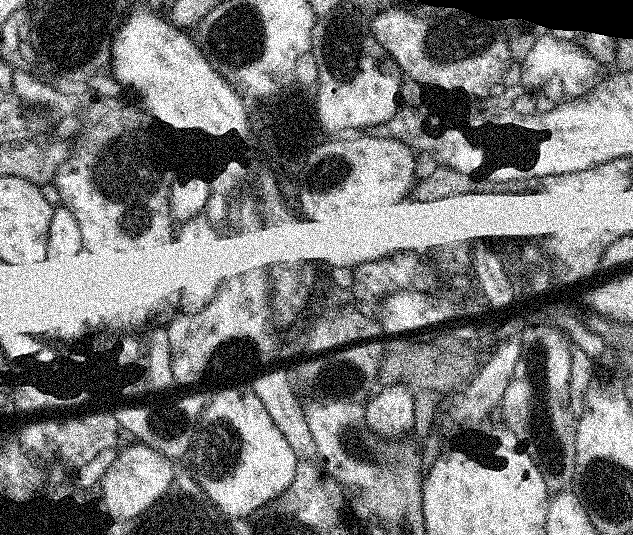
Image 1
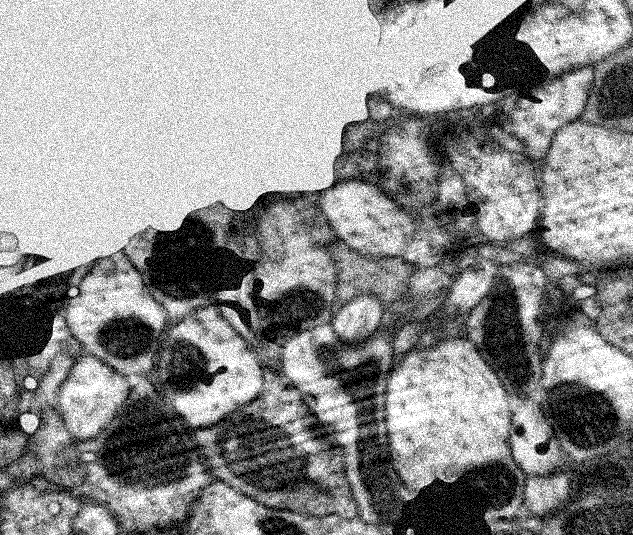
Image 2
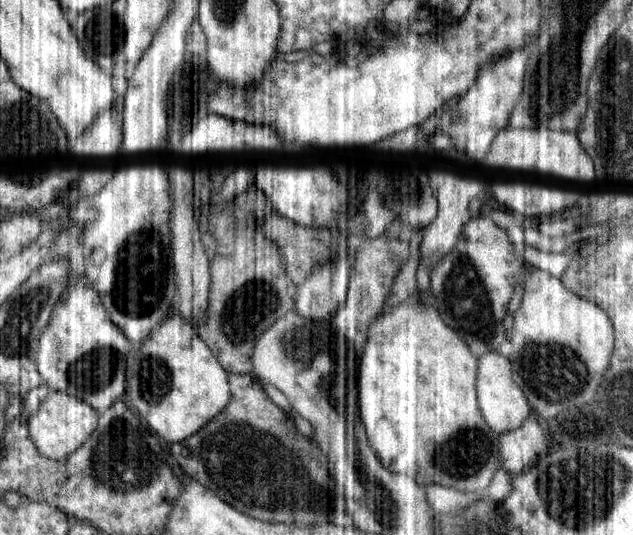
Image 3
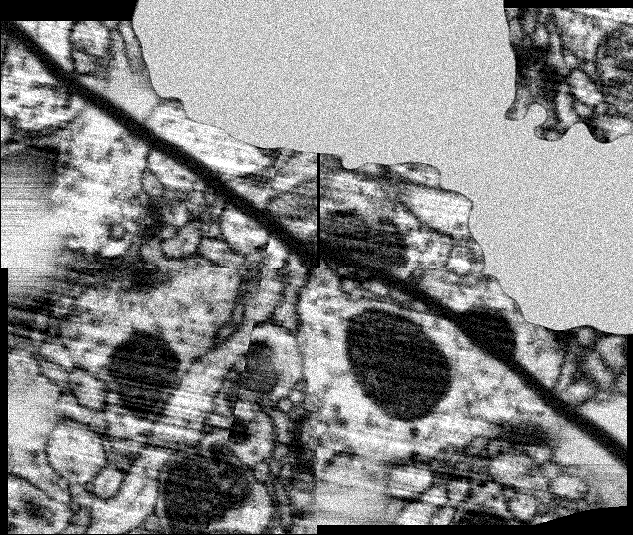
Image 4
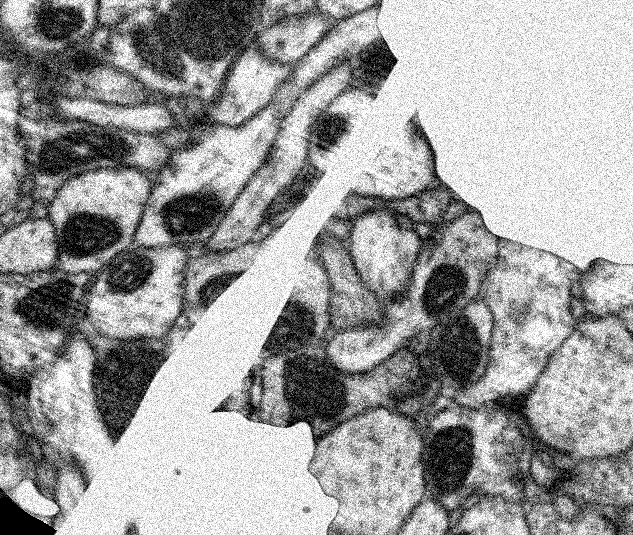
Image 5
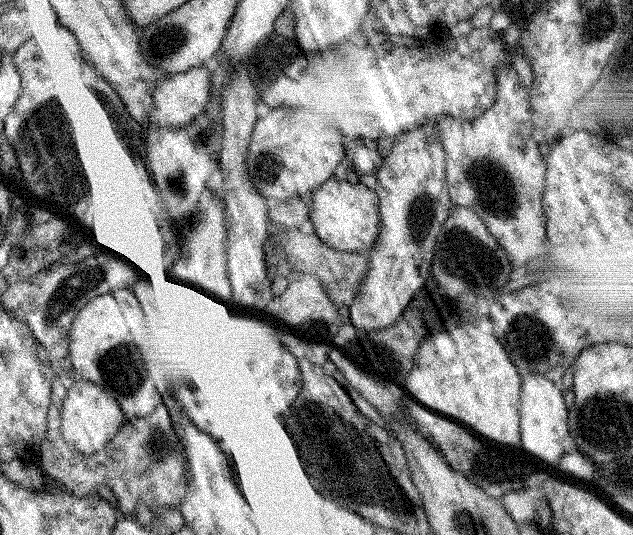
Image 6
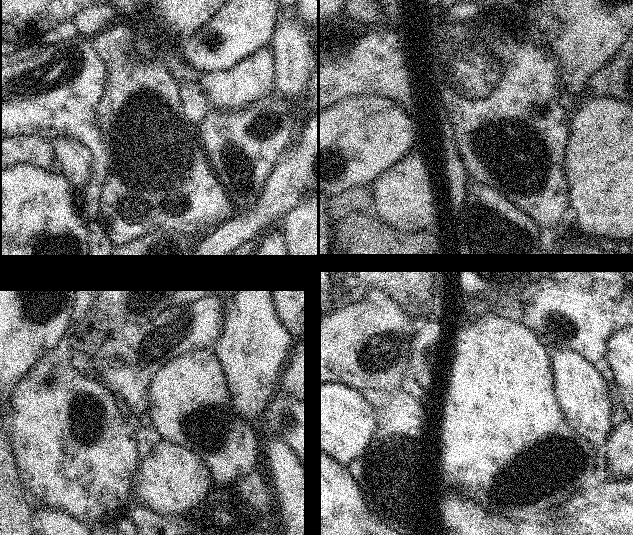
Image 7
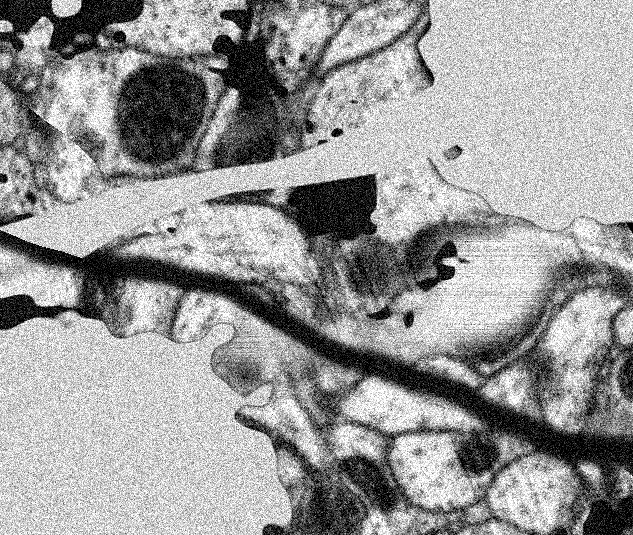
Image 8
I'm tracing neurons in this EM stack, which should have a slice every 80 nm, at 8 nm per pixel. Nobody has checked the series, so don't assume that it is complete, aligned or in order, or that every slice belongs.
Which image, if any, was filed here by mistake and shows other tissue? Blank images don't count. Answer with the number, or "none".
4

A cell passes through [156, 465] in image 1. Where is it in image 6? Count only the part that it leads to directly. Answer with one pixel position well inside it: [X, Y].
[89, 417]

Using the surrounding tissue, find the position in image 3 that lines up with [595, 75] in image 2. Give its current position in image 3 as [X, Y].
[526, 72]

